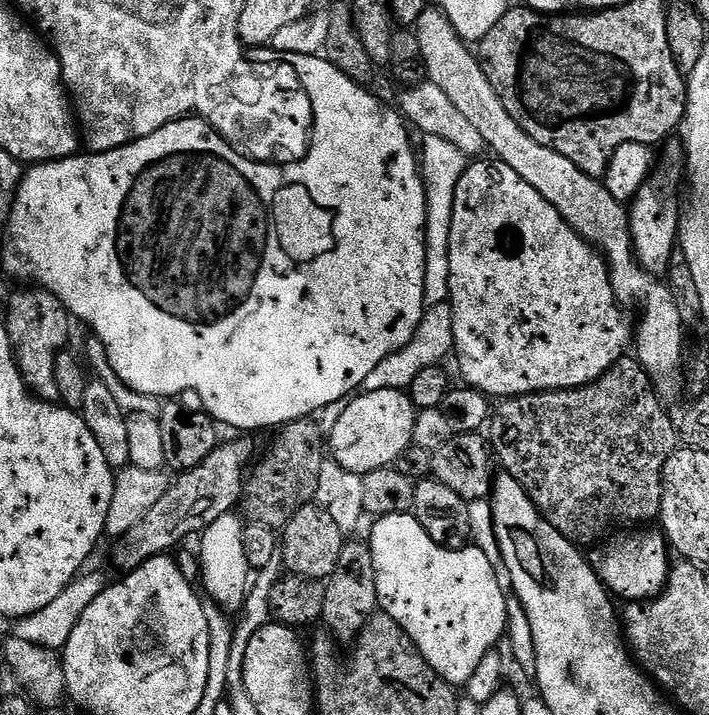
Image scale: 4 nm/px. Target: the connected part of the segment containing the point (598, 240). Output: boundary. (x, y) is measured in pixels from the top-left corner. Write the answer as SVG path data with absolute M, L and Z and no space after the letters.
M429 6L414 25L414 33L421 43L427 79L434 86L439 86L449 96L450 102L458 106L459 112L478 129L487 151L510 166L518 178L530 182L530 186L534 186L534 190L538 190L538 194L542 194L542 198L546 198L546 202L562 214L565 222L607 260L617 301L624 306L633 304L640 308L640 325L637 323L634 328L635 359L648 372L661 401L676 399L682 388L680 363L684 360L686 329L667 283L646 268L644 272L643 266L636 261L636 252L632 249L633 225L625 205L616 200L597 177L587 176L574 166L574 162L570 162L570 158L562 158L562 154L552 148L534 142L534 138L530 138L530 134L526 134L514 118L510 118L510 110L502 106L502 98L498 98L494 86L490 86L490 78L486 78L484 65L474 55L473 49L471 52L468 49L471 47L461 40L454 26L450 26L444 12Z

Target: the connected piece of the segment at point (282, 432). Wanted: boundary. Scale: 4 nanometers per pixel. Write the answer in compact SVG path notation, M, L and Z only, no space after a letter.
M312 418L285 424L273 436L276 437L272 445L265 452L263 449L262 455L247 473L242 509L251 523L280 530L303 504L311 504L316 499L319 471L326 460L326 436Z

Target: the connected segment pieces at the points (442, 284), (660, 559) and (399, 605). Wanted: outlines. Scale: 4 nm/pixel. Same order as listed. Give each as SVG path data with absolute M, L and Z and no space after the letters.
M424 136L422 142L424 142L424 145L419 145L418 159L420 162L420 170L424 178L424 189L426 190L426 282L424 283L424 302L425 305L432 306L432 304L440 304L442 302L445 303L445 301L448 300L448 291L450 290L450 222L454 218L454 190L458 190L458 182L462 178L462 174L468 169L470 160L469 157L462 154L462 150L458 150L458 146L454 146L451 142L446 142L446 138L434 138L433 136Z
M628 530L625 536L612 534L590 552L590 563L594 571L600 573L605 588L613 597L621 596L624 602L647 600L661 592L668 585L670 575L670 545L663 531Z
M399 512L398 514L382 516L373 524L376 525L372 528L370 545L374 558L374 574L377 576L377 598L383 615L394 618L394 622L398 622L398 626L402 626L402 630L406 630L406 634L410 634L410 638L414 642L414 646L418 646L422 658L426 658L426 662L430 662L432 669L447 684L453 686L467 685L468 680L474 678L474 670L478 670L478 662L482 662L482 658L486 658L486 654L495 649L496 643L504 637L510 623L508 596L506 595L506 588L504 592L503 586L500 585L501 577L494 570L494 566L490 566L490 562L486 559L486 554L482 554L480 548L475 546L462 548L443 548L438 546L438 542L434 542L434 538L430 538L430 534L426 534L426 530L422 530L422 526L416 521L415 516L409 513Z

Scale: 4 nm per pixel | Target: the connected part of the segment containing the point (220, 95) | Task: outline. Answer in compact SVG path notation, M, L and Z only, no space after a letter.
M248 58L238 62L238 67L232 68L232 72L228 72L228 77L220 80L220 88L216 91L215 96L208 99L208 104L200 104L195 115L207 122L216 131L217 136L221 136L224 142L230 144L233 151L239 153L242 158L256 160L259 164L293 164L298 162L308 154L308 145L312 142L312 103L290 62L284 62L284 64L251 64L251 59Z

